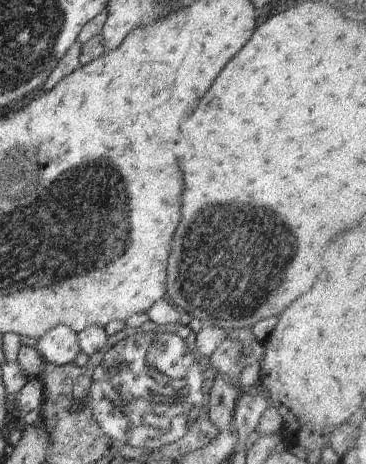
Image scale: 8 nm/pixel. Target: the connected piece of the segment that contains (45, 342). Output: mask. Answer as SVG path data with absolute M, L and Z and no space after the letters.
M64 325L50 329L46 335L38 339L35 348L45 362L58 366L74 363L81 352L77 334Z

